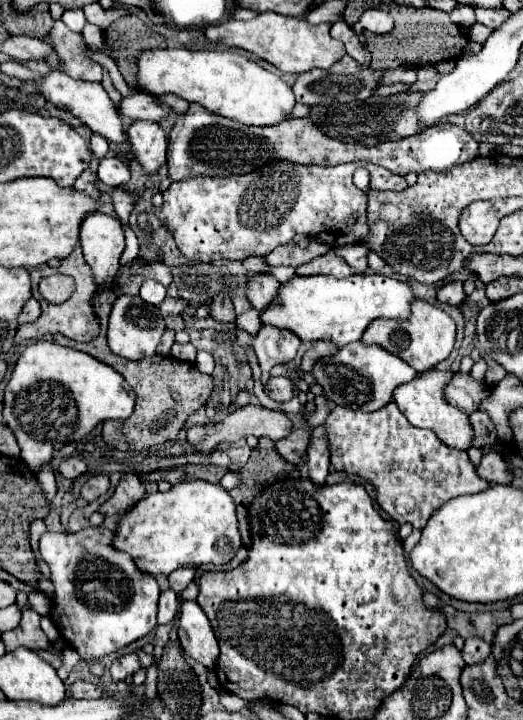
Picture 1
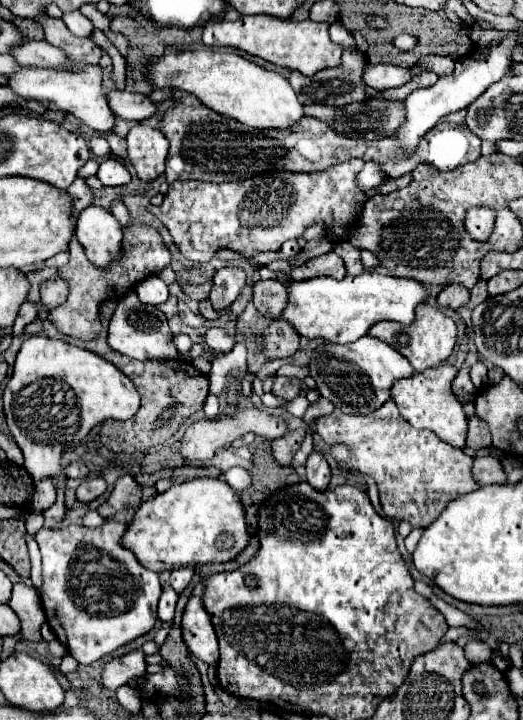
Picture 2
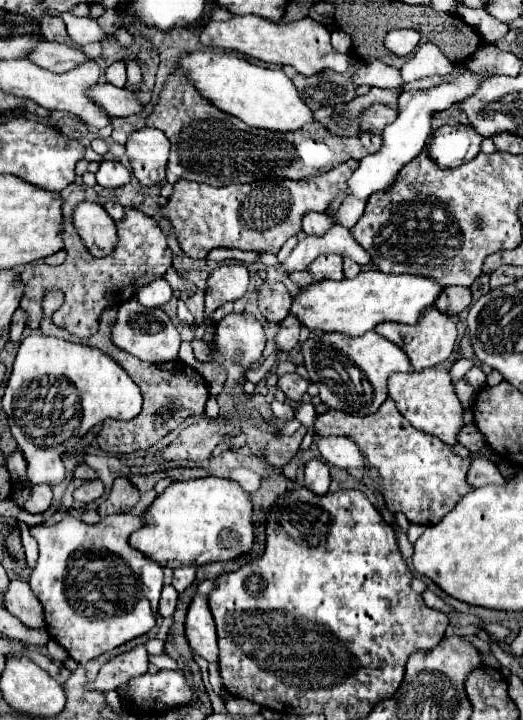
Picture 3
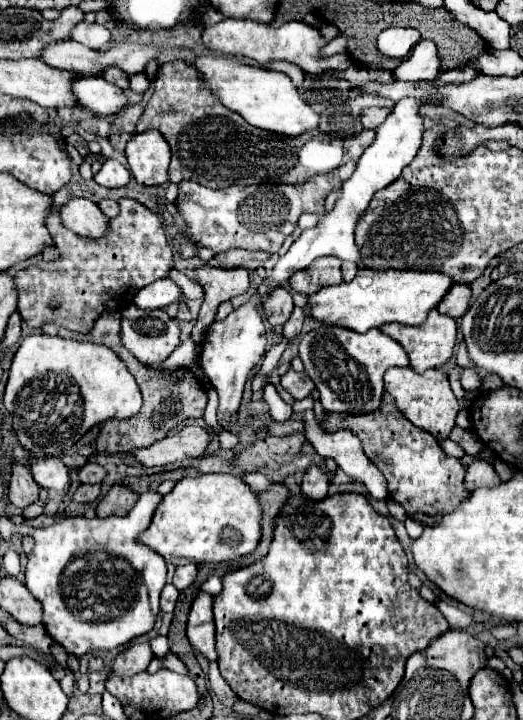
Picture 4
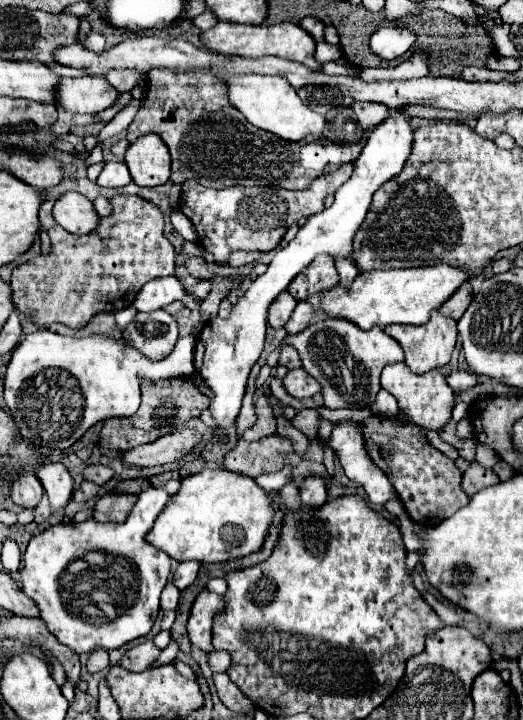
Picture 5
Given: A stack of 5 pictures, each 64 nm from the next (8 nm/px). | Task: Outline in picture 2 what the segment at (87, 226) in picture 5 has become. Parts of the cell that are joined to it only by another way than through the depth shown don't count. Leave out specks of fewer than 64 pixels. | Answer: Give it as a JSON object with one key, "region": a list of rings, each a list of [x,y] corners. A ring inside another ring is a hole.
{"region":[[[88,206],[78,214],[76,238],[84,246],[86,258],[96,268],[106,268],[122,250],[122,226],[100,206]]]}

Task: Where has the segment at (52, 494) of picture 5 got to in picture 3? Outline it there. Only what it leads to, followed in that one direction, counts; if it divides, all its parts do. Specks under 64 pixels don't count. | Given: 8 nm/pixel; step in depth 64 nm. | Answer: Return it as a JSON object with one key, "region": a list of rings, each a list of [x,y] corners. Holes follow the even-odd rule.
{"region":[[[30,334],[22,340],[2,408],[28,462],[28,480],[50,486],[64,480],[62,454],[74,448],[74,440],[106,418],[132,420],[142,410],[138,386],[108,354],[44,334]]]}

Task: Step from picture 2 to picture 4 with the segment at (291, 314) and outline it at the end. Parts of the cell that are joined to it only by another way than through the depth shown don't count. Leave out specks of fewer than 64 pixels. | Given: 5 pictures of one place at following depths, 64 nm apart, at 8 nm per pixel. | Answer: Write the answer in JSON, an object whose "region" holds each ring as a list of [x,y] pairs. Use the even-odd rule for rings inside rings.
{"region":[[[358,270],[352,282],[340,282],[330,288],[320,288],[316,296],[308,296],[308,316],[328,324],[360,334],[370,328],[380,328],[388,322],[418,326],[426,320],[428,312],[438,306],[444,294],[452,288],[452,280],[442,272],[416,272],[416,270]]]}

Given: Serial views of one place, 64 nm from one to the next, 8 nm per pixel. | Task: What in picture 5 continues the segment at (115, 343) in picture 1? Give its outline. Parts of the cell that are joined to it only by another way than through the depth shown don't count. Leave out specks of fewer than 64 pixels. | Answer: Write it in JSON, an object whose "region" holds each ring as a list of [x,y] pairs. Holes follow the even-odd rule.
{"region":[[[138,312],[126,326],[126,342],[148,360],[166,358],[178,340],[176,320],[164,312]]]}

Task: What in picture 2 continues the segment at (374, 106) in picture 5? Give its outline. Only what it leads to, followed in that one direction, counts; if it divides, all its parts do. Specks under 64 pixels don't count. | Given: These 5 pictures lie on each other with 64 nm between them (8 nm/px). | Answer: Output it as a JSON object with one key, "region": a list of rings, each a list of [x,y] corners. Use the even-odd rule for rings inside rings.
{"region":[[[368,98],[366,102],[354,102],[344,106],[344,114],[332,124],[332,130],[340,136],[376,140],[376,136],[392,138],[396,128],[404,124],[404,102]]]}

